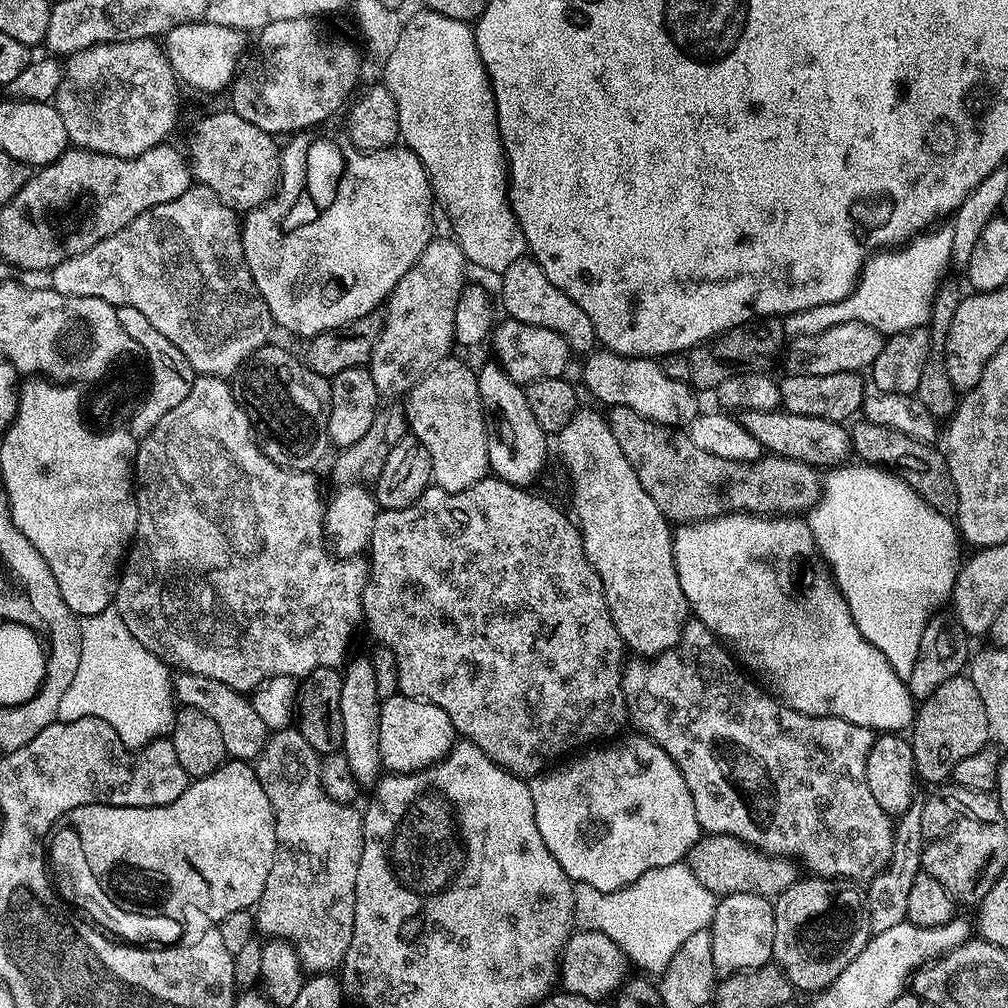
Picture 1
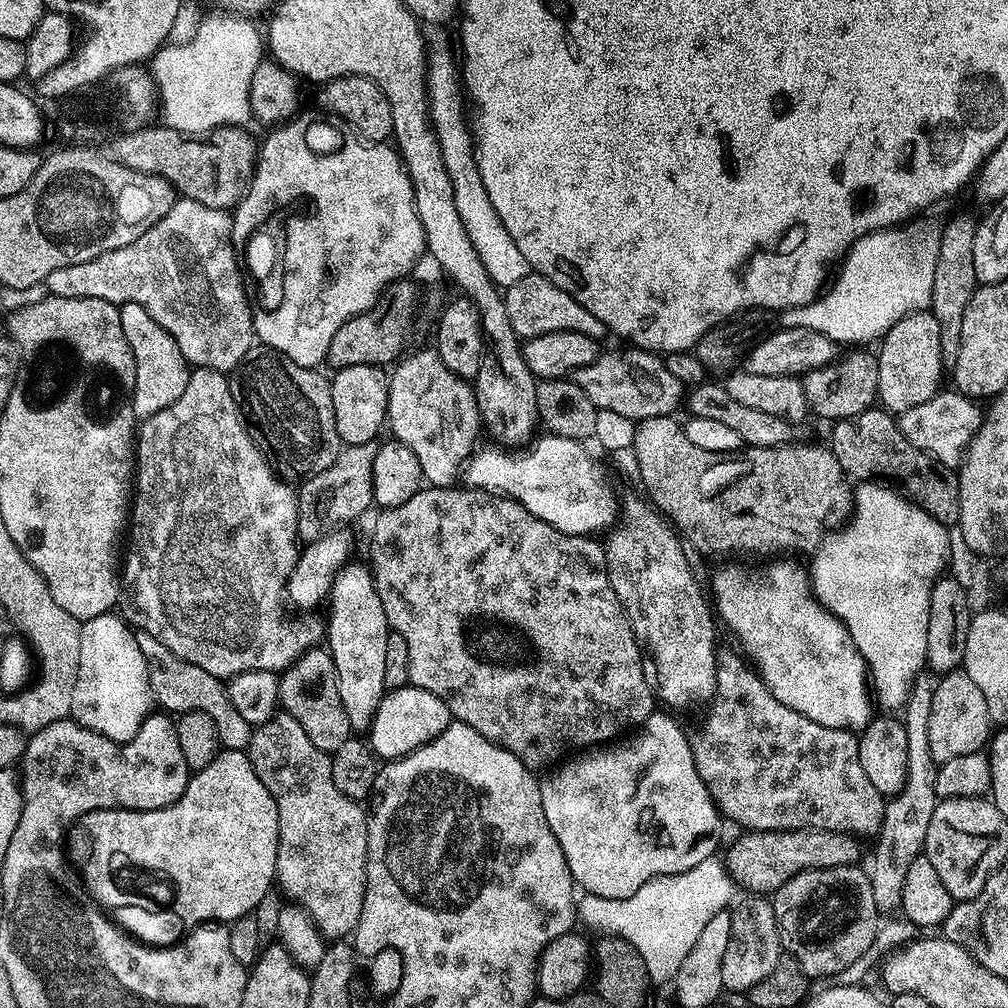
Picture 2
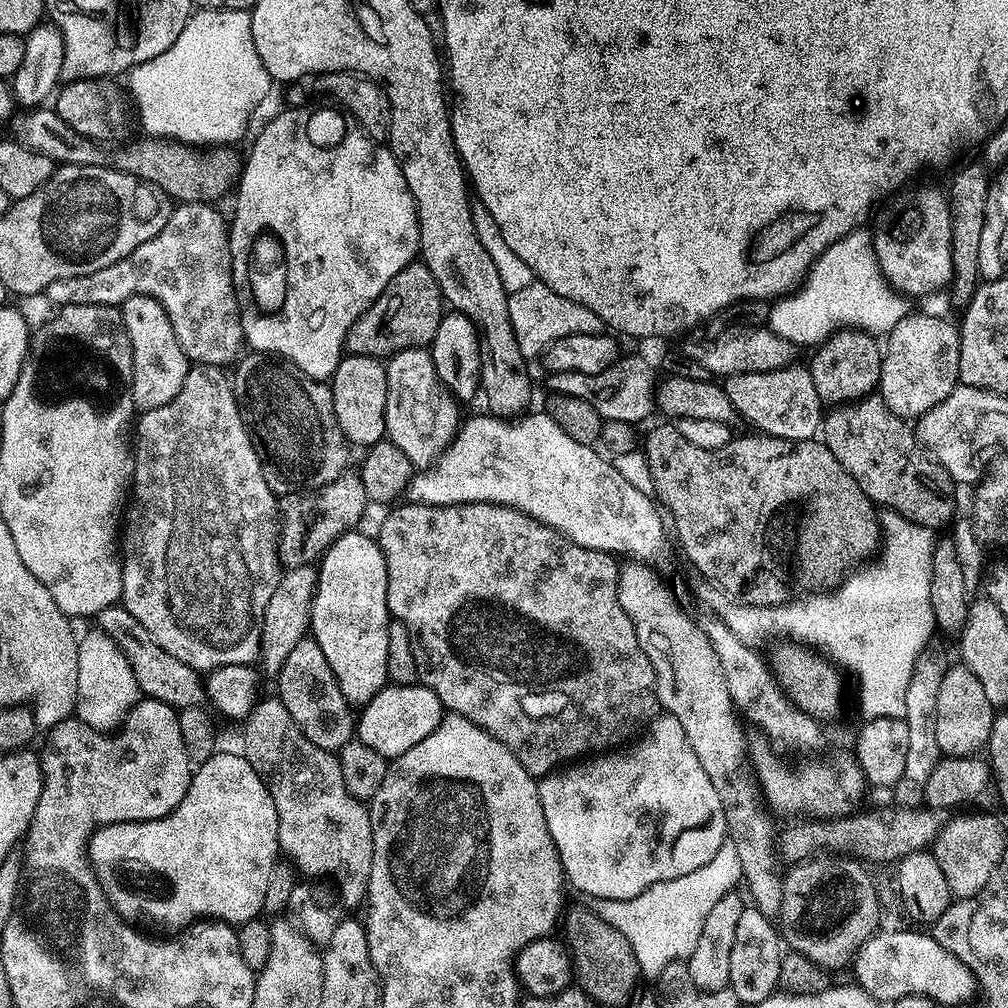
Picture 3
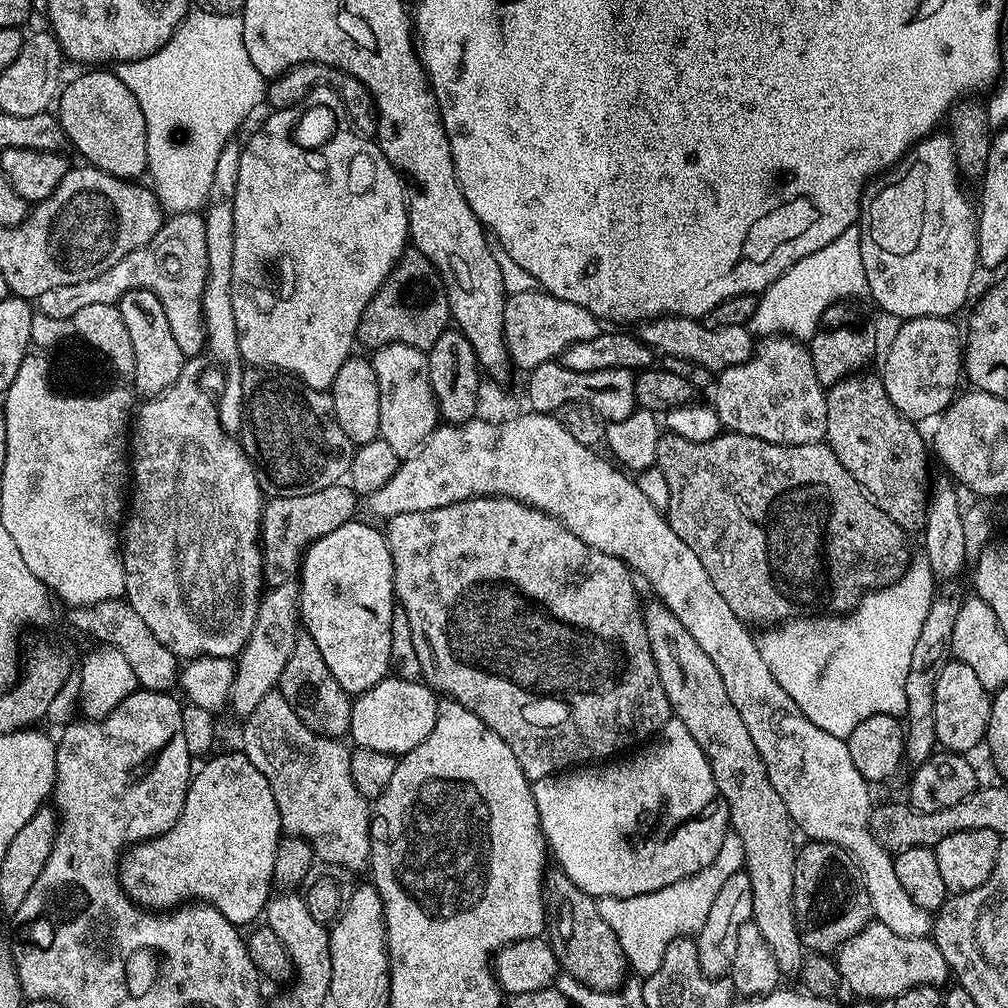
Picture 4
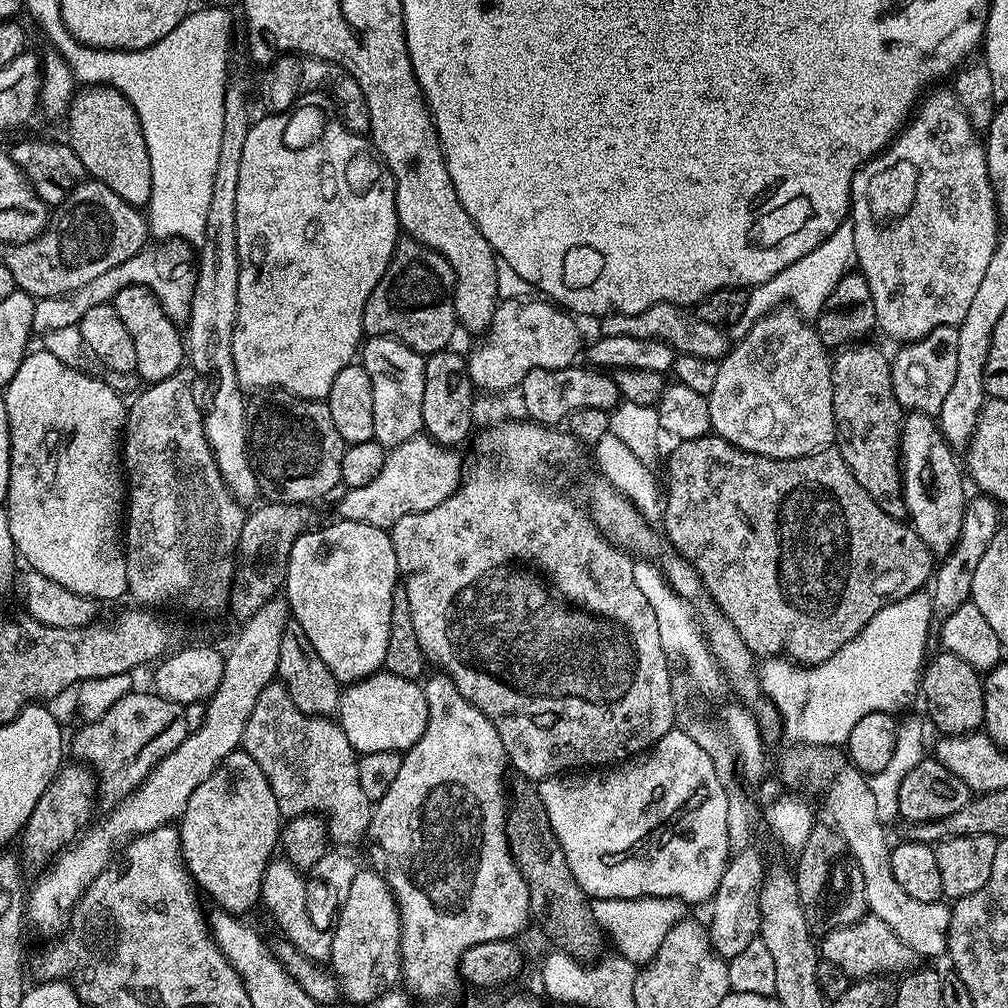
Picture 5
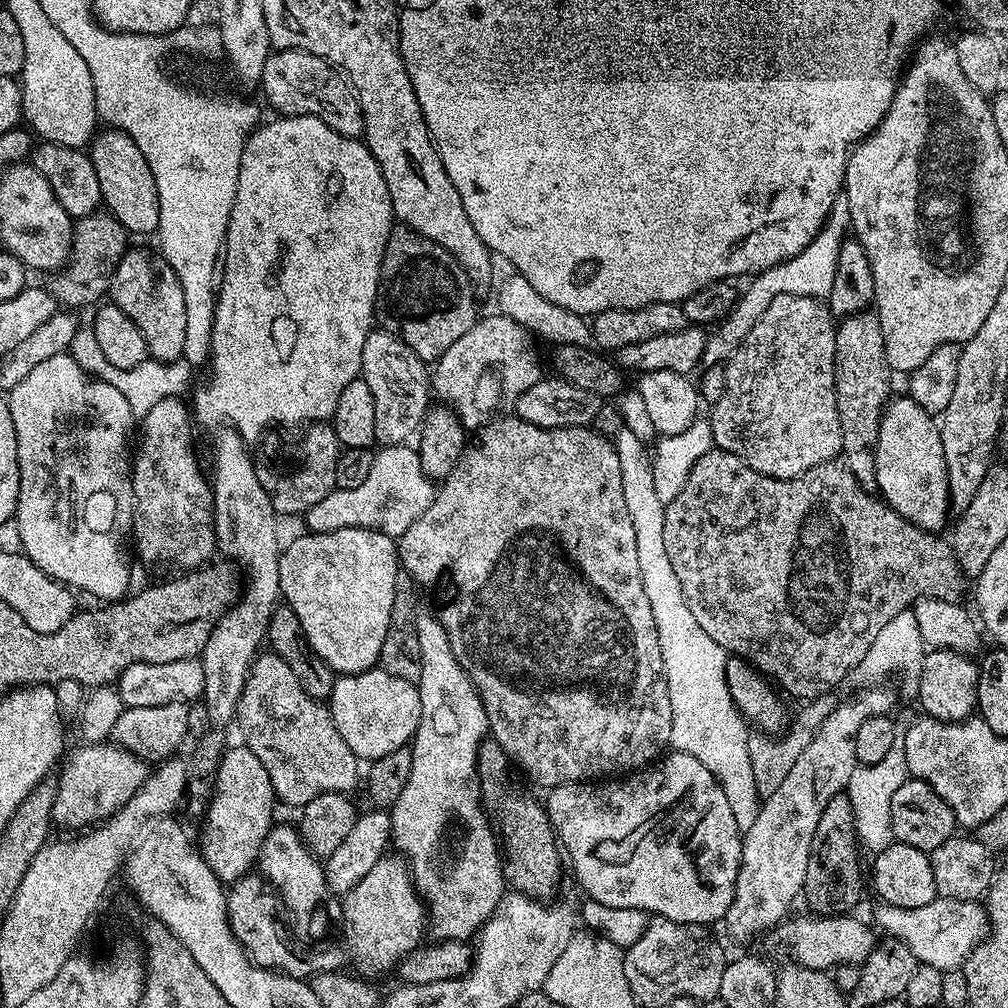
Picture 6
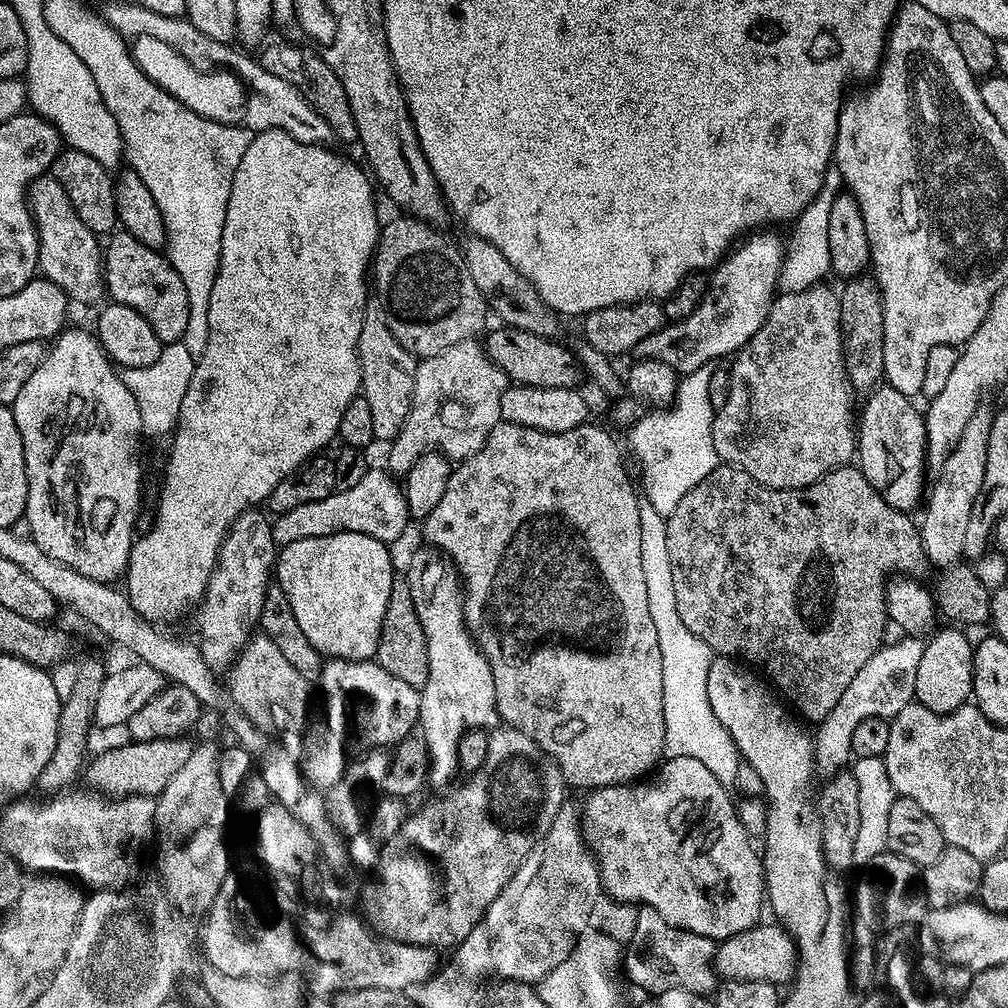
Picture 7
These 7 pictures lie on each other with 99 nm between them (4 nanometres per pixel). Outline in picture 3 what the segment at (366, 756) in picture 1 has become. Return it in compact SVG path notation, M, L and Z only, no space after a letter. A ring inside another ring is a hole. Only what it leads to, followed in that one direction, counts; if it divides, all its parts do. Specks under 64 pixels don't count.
M360 530L347 532L345 536L338 537L331 546L327 548L323 556L318 561L318 571L316 573L316 593L312 599L312 615L310 617L310 636L322 646L322 654L326 654L326 662L330 662L330 670L334 670L334 678L342 690L342 694L353 706L363 706L368 704L389 683L388 667L386 666L386 646L388 645L388 626L390 623L390 613L388 610L388 599L386 598L386 558L382 554L379 543L368 536L363 536Z

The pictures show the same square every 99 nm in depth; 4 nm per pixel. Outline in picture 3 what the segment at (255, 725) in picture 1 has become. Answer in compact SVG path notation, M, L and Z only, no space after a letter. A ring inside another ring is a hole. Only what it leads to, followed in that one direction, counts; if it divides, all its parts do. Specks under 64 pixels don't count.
M113 606L100 612L98 623L99 629L111 636L112 641L124 651L124 657L134 670L140 691L147 699L166 702L177 710L198 708L205 703L205 681L201 673L186 666L186 662L178 662L174 654L166 654L166 650L162 650L162 646L158 646L154 638L150 638L150 634L142 626L142 622L134 618L134 614L130 614L122 606Z

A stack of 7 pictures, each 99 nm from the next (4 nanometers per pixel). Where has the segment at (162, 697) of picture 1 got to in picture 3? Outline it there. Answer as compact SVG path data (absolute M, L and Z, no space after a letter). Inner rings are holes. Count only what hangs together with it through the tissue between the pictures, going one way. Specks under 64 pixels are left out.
M94 630L79 637L78 694L75 715L99 732L111 733L124 723L128 711L133 708L142 693L134 678L134 670L124 657L124 651L101 630Z

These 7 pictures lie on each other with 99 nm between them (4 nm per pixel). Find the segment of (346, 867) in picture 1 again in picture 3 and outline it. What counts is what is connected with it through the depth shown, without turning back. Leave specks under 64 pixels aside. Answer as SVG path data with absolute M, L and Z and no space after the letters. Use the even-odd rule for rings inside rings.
M278 698L261 699L247 720L243 721L242 728L244 728L242 754L250 762L250 766L254 766L254 770L270 790L270 798L274 798L274 810L278 810L280 852L288 855L285 856L287 863L304 878L329 876L340 891L339 903L345 909L356 908L359 904L361 907L368 895L370 866L374 862L372 837L374 820L362 801L354 798L350 790L346 790L346 782L342 782L342 766L337 753L314 746L314 742L310 742L310 738L306 738L302 730L298 730L294 718L290 718L290 710L286 710L286 706L282 706Z

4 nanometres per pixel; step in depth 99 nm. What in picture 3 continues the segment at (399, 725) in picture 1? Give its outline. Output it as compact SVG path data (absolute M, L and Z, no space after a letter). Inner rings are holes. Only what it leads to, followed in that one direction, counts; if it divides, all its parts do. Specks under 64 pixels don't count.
M389 683L368 704L358 712L355 735L370 750L378 750L386 758L395 758L406 754L410 746L418 746L426 734L433 732L444 719L446 709L437 696L423 684Z

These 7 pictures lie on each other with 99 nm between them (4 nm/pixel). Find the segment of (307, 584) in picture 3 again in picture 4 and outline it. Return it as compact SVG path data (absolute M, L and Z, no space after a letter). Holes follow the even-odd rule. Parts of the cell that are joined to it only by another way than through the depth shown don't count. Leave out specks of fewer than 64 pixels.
M291 580L277 588L268 588L263 593L256 621L250 630L250 638L240 655L235 657L236 673L230 695L230 708L240 718L247 718L254 706L258 706L258 702L262 702L262 698L266 698L266 694L270 694L279 685L282 670L286 670L286 658L290 658L296 645L296 634L301 628L299 583Z

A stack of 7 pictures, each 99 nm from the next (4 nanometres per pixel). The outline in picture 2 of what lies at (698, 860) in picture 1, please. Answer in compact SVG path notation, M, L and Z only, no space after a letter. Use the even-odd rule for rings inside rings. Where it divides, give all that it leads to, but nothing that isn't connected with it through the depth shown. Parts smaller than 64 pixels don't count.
M803 828L793 832L753 832L745 831L728 848L728 853L722 856L722 863L732 877L733 885L749 888L752 894L771 894L778 891L794 874L805 872L811 868L837 868L843 864L855 865L861 859L861 844L855 837L841 832L823 832L817 828Z

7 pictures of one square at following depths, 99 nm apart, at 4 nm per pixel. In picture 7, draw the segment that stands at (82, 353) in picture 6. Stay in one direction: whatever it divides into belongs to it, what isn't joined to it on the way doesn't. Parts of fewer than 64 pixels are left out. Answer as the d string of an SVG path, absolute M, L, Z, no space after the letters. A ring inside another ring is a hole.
M183 341L167 344L161 349L158 362L150 367L125 368L120 380L134 395L142 417L144 432L152 436L167 437L175 431L177 416L181 412L183 395L193 377L196 358L192 356Z

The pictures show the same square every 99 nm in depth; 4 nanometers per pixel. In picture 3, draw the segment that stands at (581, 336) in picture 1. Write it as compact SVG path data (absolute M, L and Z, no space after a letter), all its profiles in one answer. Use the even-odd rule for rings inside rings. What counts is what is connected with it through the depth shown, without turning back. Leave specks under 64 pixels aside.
M534 282L522 290L511 293L508 298L508 309L510 310L510 326L514 326L514 338L522 350L525 358L539 357L544 349L558 338L573 336L574 334L601 335L606 326L594 310L586 310L578 302L570 298L562 298L550 286Z

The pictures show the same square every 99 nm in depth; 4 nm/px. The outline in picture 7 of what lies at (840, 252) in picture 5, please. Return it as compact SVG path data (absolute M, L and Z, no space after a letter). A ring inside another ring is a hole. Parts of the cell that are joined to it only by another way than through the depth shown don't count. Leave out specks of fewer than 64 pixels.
M829 167L824 176L824 185L820 192L808 205L801 216L796 217L792 237L787 237L784 261L780 267L779 287L786 292L806 290L810 286L821 283L824 275L829 275L832 263L830 262L830 238L826 238L826 229L830 227L830 206L834 206L834 198L842 191L840 172L835 167Z

